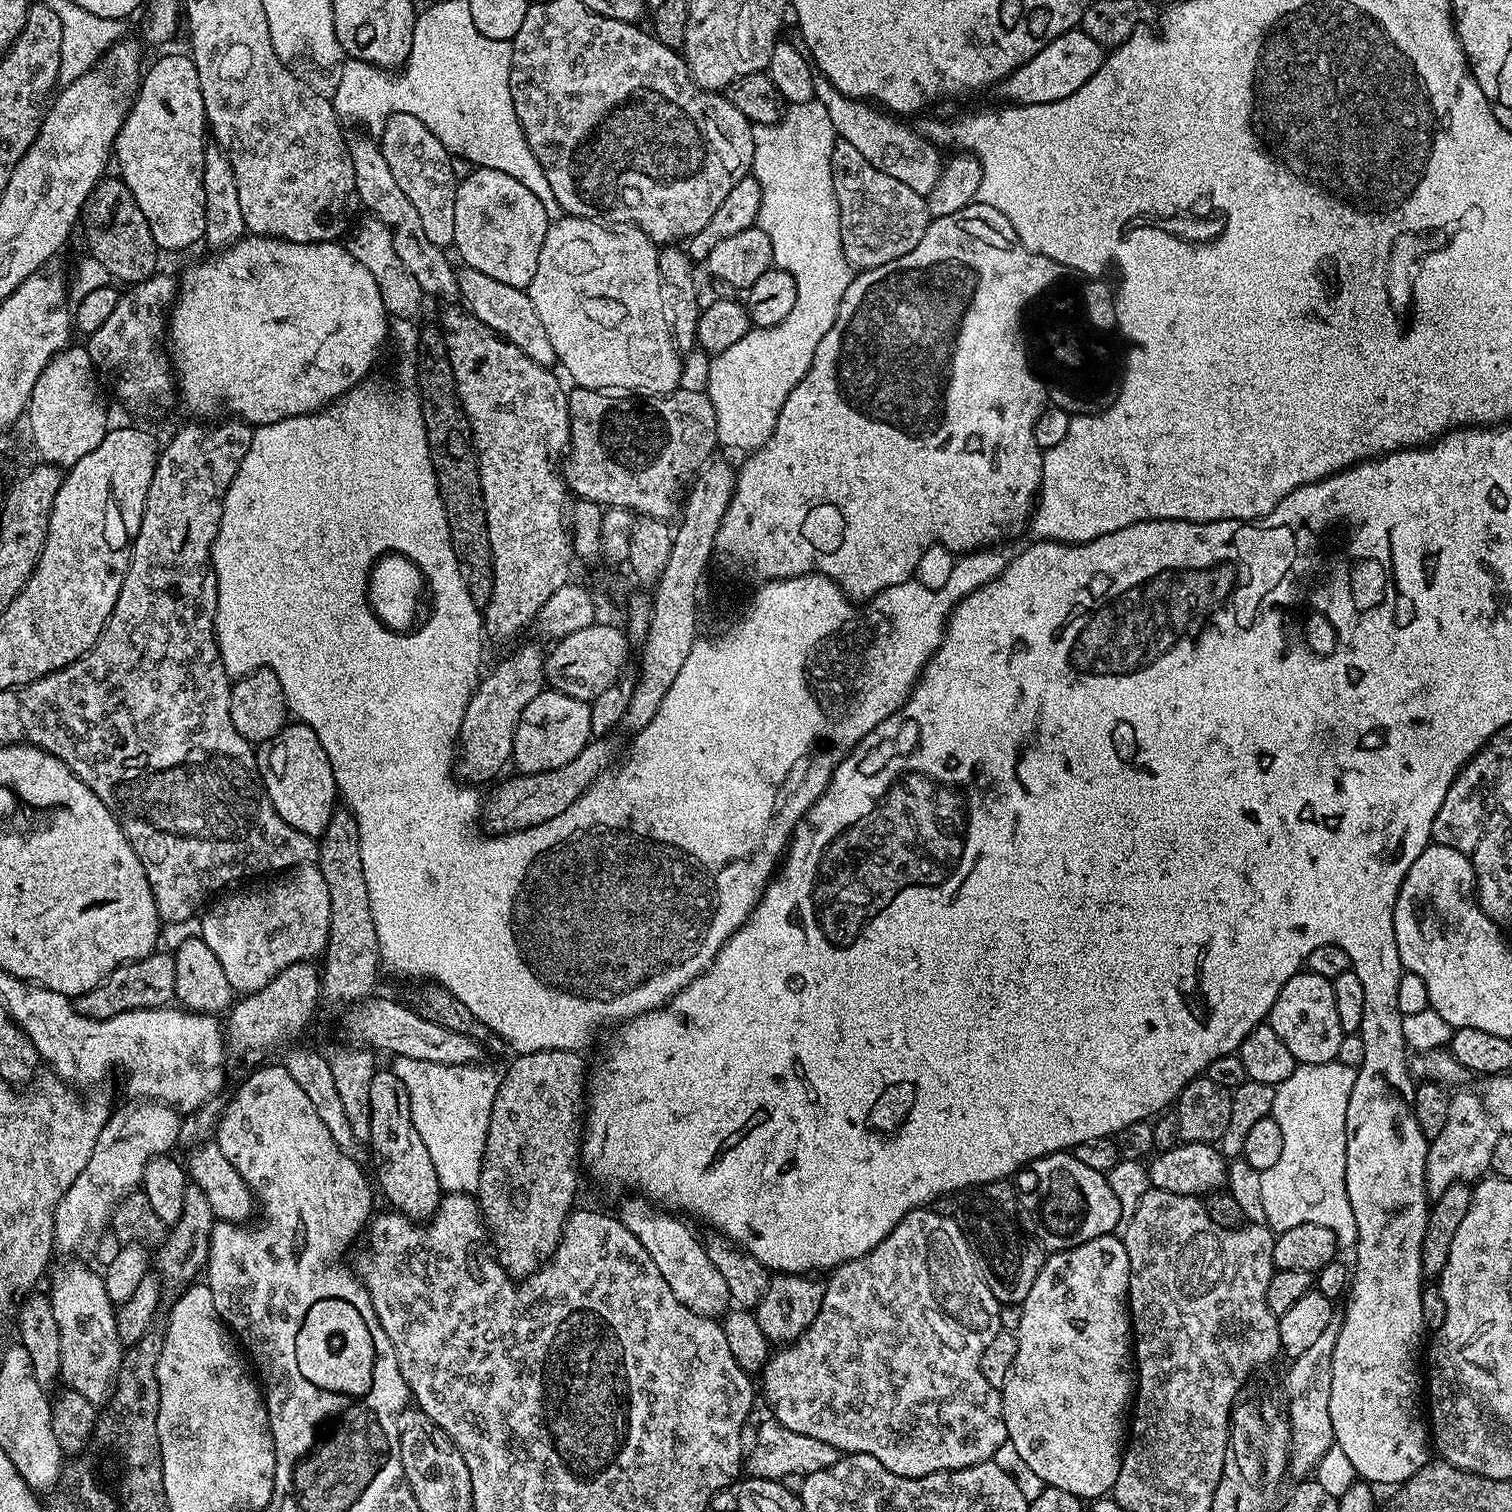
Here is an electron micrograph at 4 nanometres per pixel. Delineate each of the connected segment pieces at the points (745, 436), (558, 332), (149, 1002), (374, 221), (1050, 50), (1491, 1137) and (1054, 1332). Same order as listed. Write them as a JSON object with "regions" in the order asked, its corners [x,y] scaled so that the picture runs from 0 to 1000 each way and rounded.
{"regions":[[[[536,66],[521,69],[514,82],[501,82],[499,89],[499,104],[497,116],[504,123],[504,135],[501,136],[500,148],[509,157],[511,175],[520,179],[526,187],[525,205],[520,208],[515,216],[498,216],[491,224],[481,231],[473,233],[468,241],[467,259],[472,269],[474,290],[477,294],[487,294],[492,300],[497,300],[509,290],[512,282],[516,280],[516,272],[520,263],[528,255],[528,253],[536,245],[538,234],[542,229],[546,218],[549,218],[553,209],[553,202],[557,200],[557,194],[562,189],[565,178],[557,165],[556,140],[552,128],[552,118],[549,104],[554,92],[549,81],[548,74],[544,67]]],[[[374,142],[372,146],[368,146],[363,150],[361,157],[358,160],[358,168],[356,168],[356,179],[353,179],[353,184],[349,187],[348,191],[351,200],[353,200],[353,205],[356,205],[356,211],[358,213],[358,216],[361,218],[361,224],[364,224],[364,229],[366,229],[366,234],[368,235],[370,243],[373,243],[374,245],[378,248],[378,254],[382,257],[394,257],[395,258],[409,258],[413,261],[425,261],[427,263],[431,263],[432,262],[438,262],[440,259],[446,259],[448,257],[450,256],[451,251],[450,248],[452,247],[452,243],[450,241],[451,238],[451,233],[447,230],[447,227],[444,225],[444,220],[440,216],[440,208],[438,208],[438,189],[437,188],[437,182],[435,181],[435,171],[437,167],[435,162],[432,161],[427,153],[423,153],[423,151],[418,149],[415,152],[405,152],[404,150],[400,149],[399,147],[394,146],[386,146],[384,143]]],[[[104,628],[93,635],[79,638],[69,648],[57,657],[50,659],[52,671],[60,675],[69,675],[75,671],[95,667],[108,667],[114,663],[116,658],[115,652],[115,632]]],[[[245,142],[239,142],[233,149],[231,156],[228,162],[230,167],[239,173],[247,183],[250,188],[250,193],[253,196],[253,201],[259,210],[261,211],[276,211],[279,205],[279,201],[282,199],[282,194],[278,189],[274,186],[274,181],[271,180],[263,168],[261,166],[259,152],[252,145]]],[[[710,20],[697,25],[681,41],[673,44],[665,52],[661,54],[660,60],[665,63],[665,67],[673,69],[688,69],[689,67],[700,67],[700,65],[708,65],[710,60],[718,57],[724,49],[730,43],[731,32],[724,28],[721,22],[716,20]]],[[[962,722],[960,723],[958,729],[956,745],[951,749],[951,753],[945,756],[943,763],[943,784],[947,792],[954,790],[959,784],[966,781],[978,781],[986,773],[988,758],[993,751],[977,723],[976,725],[974,722]]],[[[740,817],[727,817],[721,821],[716,821],[716,824],[695,829],[691,833],[687,845],[684,845],[684,851],[681,851],[681,856],[679,856],[677,862],[675,863],[676,874],[671,882],[673,896],[671,898],[671,903],[668,906],[666,914],[664,915],[661,925],[667,946],[666,954],[669,955],[671,959],[673,959],[673,962],[679,966],[679,970],[681,970],[681,972],[684,972],[684,975],[689,978],[691,983],[705,985],[705,988],[710,988],[717,993],[727,992],[735,987],[737,980],[739,980],[739,972],[742,970],[745,950],[747,947],[747,932],[750,929],[750,921],[753,913],[750,901],[749,874],[746,867],[747,851],[747,832],[745,829],[745,824]]]]}

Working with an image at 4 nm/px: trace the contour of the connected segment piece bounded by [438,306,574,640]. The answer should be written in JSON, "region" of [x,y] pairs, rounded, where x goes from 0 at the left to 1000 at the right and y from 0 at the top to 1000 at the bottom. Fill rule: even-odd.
{"region":[[[294,204],[290,216],[300,245],[304,269],[312,281],[325,364],[327,388],[319,402],[320,417],[323,421],[333,423],[352,413],[361,397],[377,384],[376,372],[380,370],[374,343],[377,323],[374,315],[368,313],[368,301],[375,300],[378,290],[376,259],[364,243],[345,234],[309,204]]]}

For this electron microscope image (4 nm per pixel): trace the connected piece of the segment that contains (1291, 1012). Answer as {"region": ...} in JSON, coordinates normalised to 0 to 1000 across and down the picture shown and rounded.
{"region":[[[864,642],[858,643],[848,655],[845,655],[845,660],[843,660],[837,677],[845,687],[848,687],[848,689],[851,689],[858,704],[876,704],[883,701],[886,690],[890,685],[885,676],[885,667],[882,666],[881,649],[874,647],[874,644]]]}

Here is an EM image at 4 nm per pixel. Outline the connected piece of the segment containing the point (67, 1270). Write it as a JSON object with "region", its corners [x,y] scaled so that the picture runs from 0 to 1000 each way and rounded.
{"region":[[[45,836],[37,841],[38,849],[33,854],[33,859],[36,864],[36,872],[38,874],[38,886],[41,888],[41,901],[40,909],[46,919],[54,922],[63,930],[66,930],[74,923],[77,917],[77,909],[79,907],[81,890],[78,885],[77,876],[77,865],[73,856],[70,856],[69,845],[65,841],[60,841],[56,836]]]}

